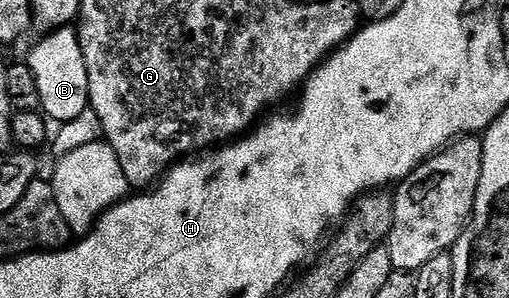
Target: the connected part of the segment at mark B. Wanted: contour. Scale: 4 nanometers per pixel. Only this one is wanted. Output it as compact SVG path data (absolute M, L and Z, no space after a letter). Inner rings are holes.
M61 28L44 34L27 56L27 62L39 88L40 110L52 121L65 124L89 107L89 82L81 43L74 28Z

